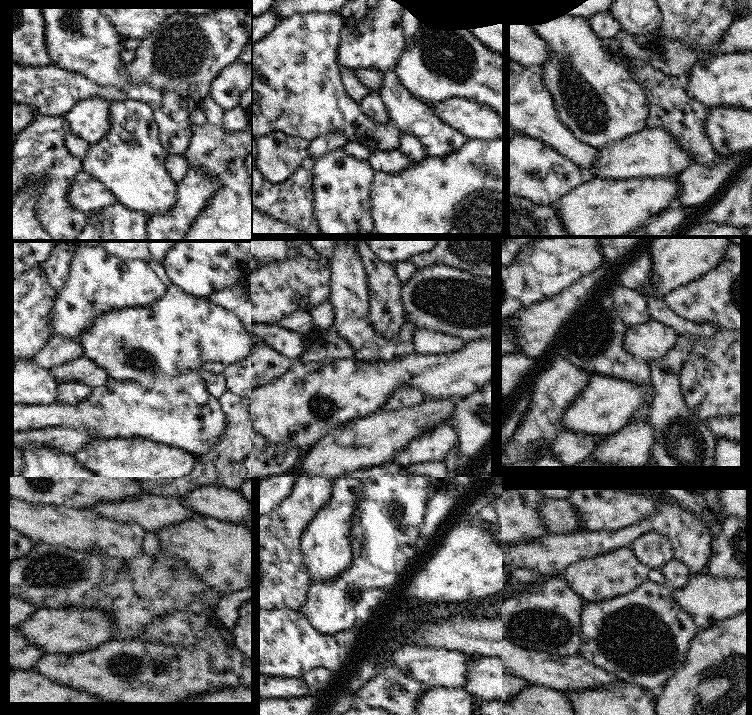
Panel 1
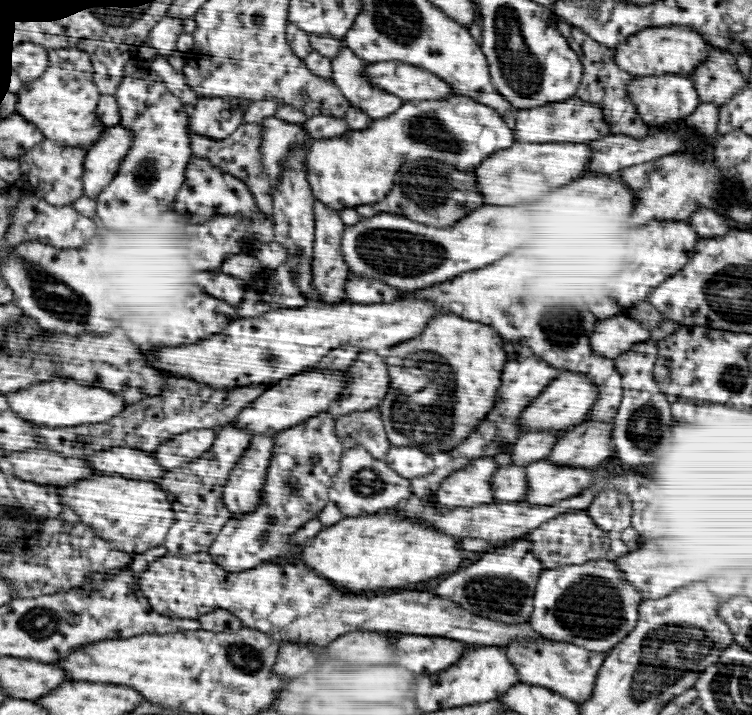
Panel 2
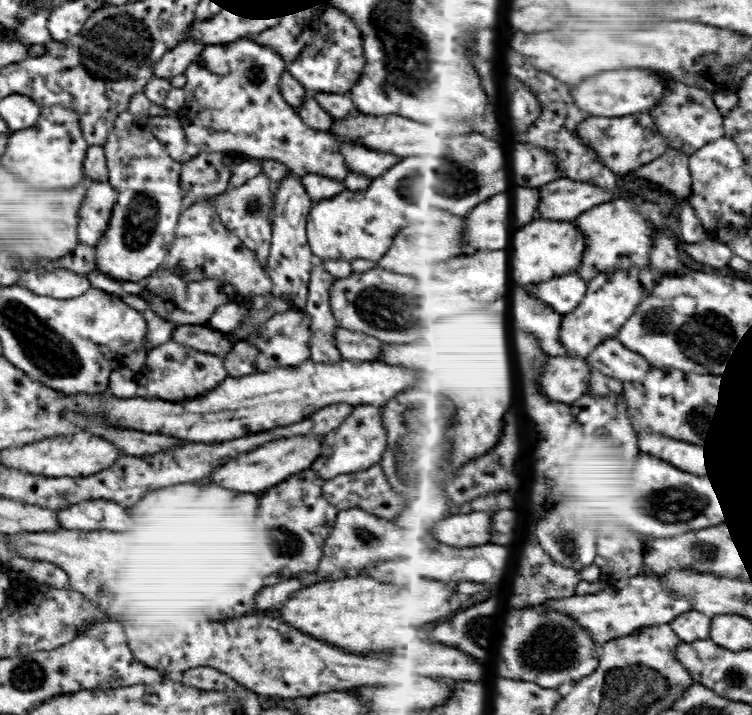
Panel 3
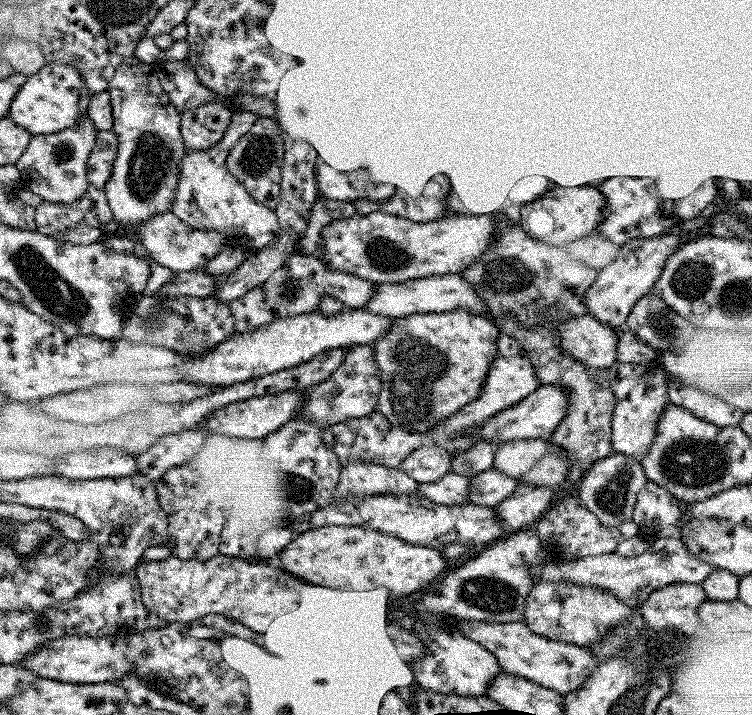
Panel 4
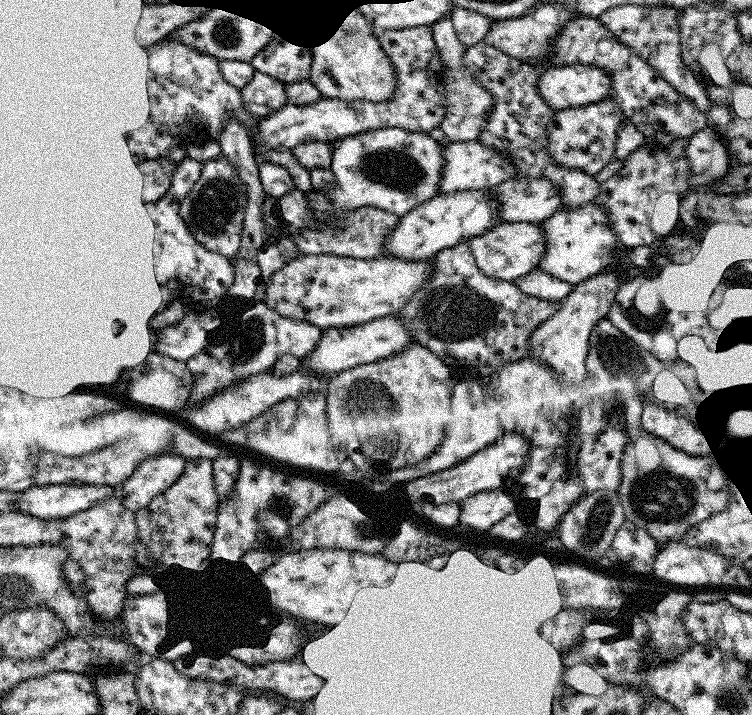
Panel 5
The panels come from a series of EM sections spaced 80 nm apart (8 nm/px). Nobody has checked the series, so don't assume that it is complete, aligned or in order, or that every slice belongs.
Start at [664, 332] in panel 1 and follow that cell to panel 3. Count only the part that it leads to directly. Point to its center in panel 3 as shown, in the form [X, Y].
[564, 380]

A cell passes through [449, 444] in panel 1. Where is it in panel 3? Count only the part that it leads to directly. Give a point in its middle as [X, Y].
[356, 445]

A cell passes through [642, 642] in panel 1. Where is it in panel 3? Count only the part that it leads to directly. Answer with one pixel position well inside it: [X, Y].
[544, 646]

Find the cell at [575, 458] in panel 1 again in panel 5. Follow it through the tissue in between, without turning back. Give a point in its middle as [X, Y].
[481, 511]

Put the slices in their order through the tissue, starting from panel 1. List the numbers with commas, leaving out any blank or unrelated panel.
1, 2, 3, 4, 5

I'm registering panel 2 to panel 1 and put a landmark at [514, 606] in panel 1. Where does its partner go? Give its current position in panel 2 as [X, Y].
[475, 573]

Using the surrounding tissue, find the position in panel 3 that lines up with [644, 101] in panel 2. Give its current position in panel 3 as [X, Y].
[612, 141]

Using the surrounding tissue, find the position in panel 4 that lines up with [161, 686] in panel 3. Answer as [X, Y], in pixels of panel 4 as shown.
[173, 632]

